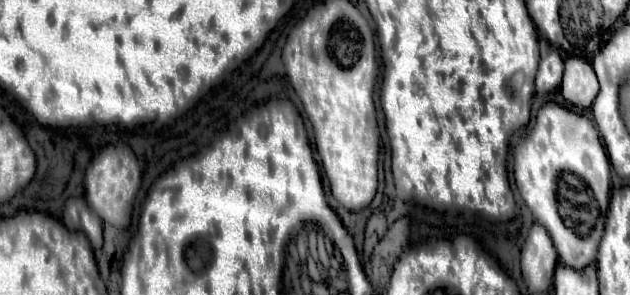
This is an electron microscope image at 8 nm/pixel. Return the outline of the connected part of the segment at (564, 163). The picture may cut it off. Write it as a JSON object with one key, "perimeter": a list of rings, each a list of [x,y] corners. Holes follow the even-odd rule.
{"perimeter":[[[549,101],[537,111],[535,127],[517,143],[513,151],[513,159],[515,159],[517,189],[525,205],[533,213],[535,221],[539,225],[545,225],[545,229],[549,229],[559,261],[573,269],[583,269],[591,265],[597,257],[597,245],[603,237],[605,213],[609,205],[609,181],[611,181],[609,177],[611,163],[601,145],[599,131],[595,129],[595,125],[587,117],[577,115],[575,111],[555,101]],[[559,177],[565,179],[563,187],[577,189],[577,193],[583,191],[583,195],[587,195],[589,203],[585,211],[591,219],[589,219],[589,233],[585,237],[567,229],[557,213]]]}

